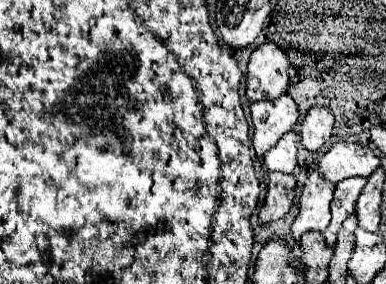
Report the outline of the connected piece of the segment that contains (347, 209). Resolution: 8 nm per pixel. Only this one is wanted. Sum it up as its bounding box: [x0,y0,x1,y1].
[324,176,366,246]

